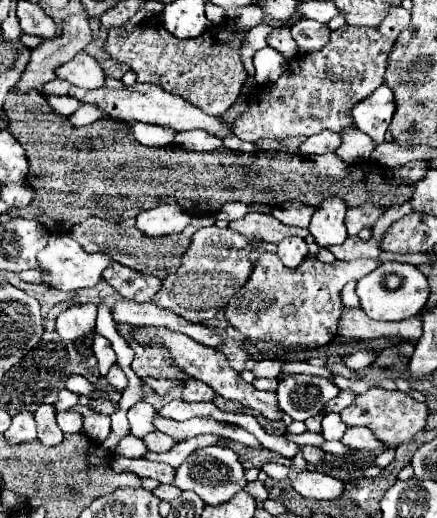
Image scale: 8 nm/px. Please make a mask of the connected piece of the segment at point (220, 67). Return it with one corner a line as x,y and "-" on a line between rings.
144,20
134,26
126,38
124,26
108,28
108,38
104,42
104,50
126,64
130,70
138,74
138,82
158,84
166,92
178,94
192,102
194,106
202,108
206,114
222,116
238,98
248,72
240,62
240,50
246,38
244,30
228,30
222,26
210,26
196,38
180,40
170,34
160,22

